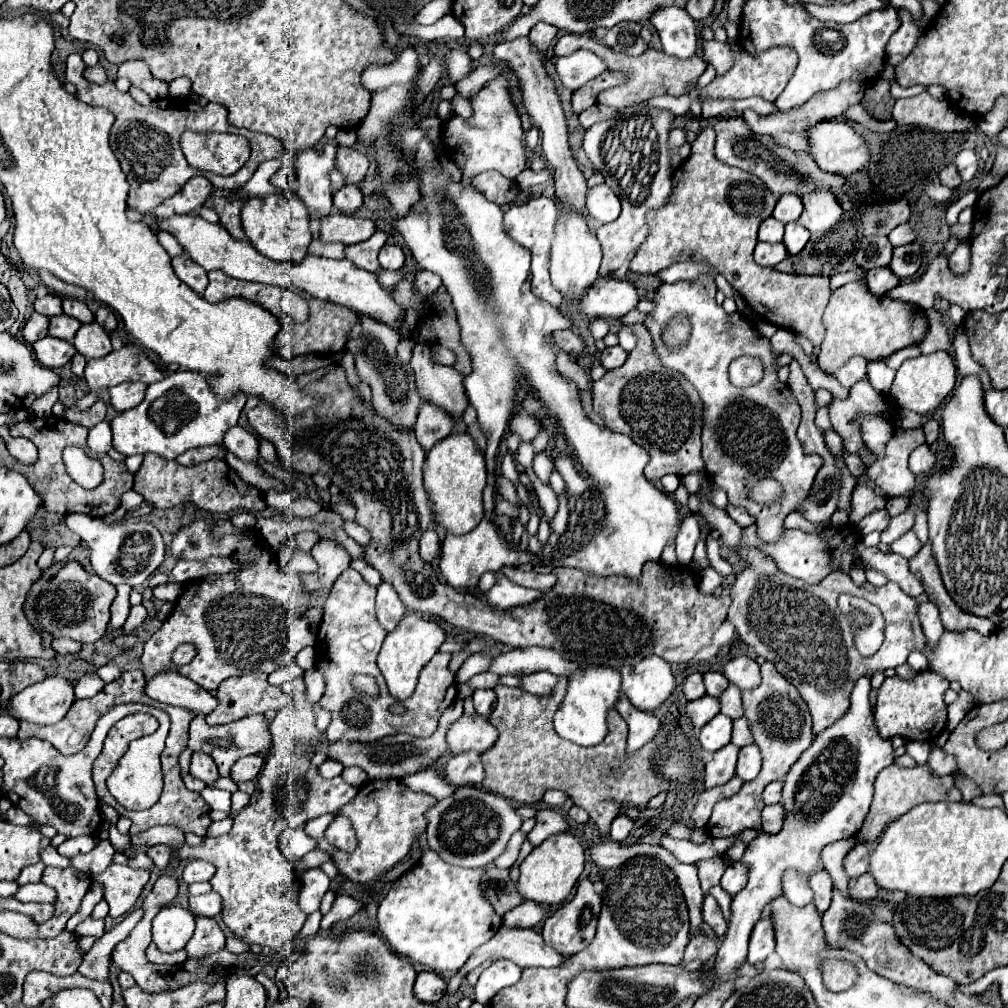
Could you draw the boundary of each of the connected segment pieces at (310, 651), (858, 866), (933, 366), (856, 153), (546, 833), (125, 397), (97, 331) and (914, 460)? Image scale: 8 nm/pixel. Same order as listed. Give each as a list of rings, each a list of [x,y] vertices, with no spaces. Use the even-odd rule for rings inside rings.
[[[308,646],[308,648],[304,648],[300,654],[298,654],[298,658],[296,658],[296,662],[304,668],[304,670],[308,670],[308,668],[312,668],[314,664],[316,664],[316,652],[314,652],[314,648],[312,646]]]
[[[856,844],[844,858],[844,872],[850,878],[862,876],[864,872],[868,872],[868,858],[870,858],[870,850],[866,844]]]
[[[938,350],[932,354],[920,354],[918,358],[906,360],[896,372],[896,378],[892,384],[892,396],[896,394],[894,398],[902,408],[908,408],[918,414],[928,414],[946,400],[946,396],[954,390],[954,384],[956,384],[954,358],[948,352]]]
[[[820,122],[804,134],[808,140],[808,154],[824,172],[850,176],[870,162],[866,142],[846,122]]]
[[[540,808],[536,812],[536,816],[534,816],[534,820],[536,820],[536,826],[528,834],[528,840],[530,840],[532,846],[542,844],[552,834],[560,834],[560,832],[564,832],[568,828],[564,816],[560,812],[556,812],[556,810],[552,810],[552,808]]]
[[[124,382],[118,386],[112,386],[110,392],[110,404],[118,410],[130,410],[134,406],[138,406],[144,400],[144,392],[146,392],[146,384],[144,382]]]
[[[92,322],[92,324],[82,324],[80,330],[76,332],[74,336],[74,342],[72,342],[78,352],[82,356],[86,356],[86,360],[92,360],[92,358],[102,358],[106,356],[108,352],[112,352],[112,346],[110,346],[110,338],[106,334],[106,330]]]
[[[928,444],[918,446],[918,448],[910,454],[908,460],[909,469],[916,474],[916,478],[928,476],[928,474],[936,468],[936,462],[938,462],[936,452],[932,452]]]

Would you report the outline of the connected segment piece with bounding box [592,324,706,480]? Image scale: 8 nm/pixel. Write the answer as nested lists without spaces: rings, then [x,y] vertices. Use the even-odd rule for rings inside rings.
[[[634,324],[632,332],[636,334],[638,344],[628,354],[626,362],[616,370],[608,370],[592,384],[592,410],[610,430],[622,432],[646,448],[650,462],[644,468],[644,476],[648,480],[660,480],[664,474],[706,474],[704,460],[700,456],[702,402],[698,392],[690,382],[686,382],[682,374],[672,372],[660,364],[660,358],[652,348],[650,332],[644,328],[644,324]]]

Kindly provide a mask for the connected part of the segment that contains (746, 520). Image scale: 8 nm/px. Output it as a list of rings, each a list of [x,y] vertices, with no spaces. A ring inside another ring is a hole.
[[[730,504],[730,506],[726,508],[726,512],[728,512],[728,516],[730,516],[732,520],[736,520],[742,528],[754,524],[754,520],[750,518],[750,514],[748,514],[744,508],[738,508],[738,506],[732,506],[732,504]]]

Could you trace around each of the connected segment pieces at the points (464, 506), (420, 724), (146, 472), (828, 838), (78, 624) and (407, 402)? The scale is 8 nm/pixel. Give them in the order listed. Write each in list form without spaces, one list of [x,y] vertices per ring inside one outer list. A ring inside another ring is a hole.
[[[450,434],[446,440],[440,440],[426,456],[424,462],[424,488],[432,500],[432,514],[434,522],[438,522],[446,532],[450,534],[466,534],[478,526],[478,522],[484,516],[482,508],[482,490],[486,486],[486,464],[484,456],[480,454],[476,442],[470,438],[470,434]]]
[[[346,568],[336,578],[332,596],[328,598],[326,608],[324,608],[320,636],[324,630],[326,654],[324,654],[324,658],[318,660],[316,668],[324,674],[324,680],[326,680],[326,692],[320,700],[320,706],[332,714],[332,722],[326,728],[326,736],[330,742],[336,742],[336,740],[370,742],[370,740],[378,740],[378,738],[398,733],[408,733],[416,738],[432,736],[432,732],[438,726],[438,718],[458,696],[458,684],[454,680],[454,674],[448,672],[452,654],[438,652],[428,662],[428,666],[420,672],[414,694],[408,700],[400,702],[406,712],[404,714],[390,712],[390,706],[398,704],[398,702],[388,692],[386,682],[376,666],[376,656],[380,652],[382,640],[386,638],[386,632],[380,626],[380,622],[376,620],[374,600],[376,600],[376,588],[370,586],[354,568]],[[356,674],[368,674],[368,676],[376,678],[376,684],[378,684],[376,698],[360,694],[352,688],[352,678]]]
[[[150,452],[148,456],[144,456],[144,462],[136,472],[134,480],[134,490],[140,492],[146,502],[152,502],[156,508],[194,504],[196,508],[210,514],[226,514],[232,510],[262,512],[268,508],[268,504],[264,502],[264,494],[258,488],[242,482],[238,472],[230,468],[224,460],[210,460],[196,466],[180,466],[174,460],[164,460],[162,456]]]
[[[870,676],[858,678],[850,696],[850,708],[844,718],[820,732],[812,746],[790,768],[782,790],[782,804],[786,810],[784,828],[774,836],[762,832],[748,844],[740,860],[748,866],[748,884],[732,898],[728,932],[716,954],[714,986],[722,984],[724,980],[738,978],[734,970],[746,960],[748,940],[754,924],[760,920],[764,908],[776,896],[782,896],[782,874],[788,868],[804,874],[812,872],[818,866],[820,852],[826,844],[848,838],[862,828],[872,802],[874,780],[882,768],[896,760],[892,740],[878,736],[872,716],[870,690]],[[802,792],[812,792],[812,796],[800,796]]]
[[[68,562],[50,582],[46,582],[46,592],[38,600],[40,624],[54,638],[68,636],[82,644],[96,642],[110,622],[110,604],[114,598],[116,588],[112,584],[96,574],[88,574],[78,562]]]
[[[358,316],[358,322],[352,326],[348,334],[346,350],[354,354],[356,372],[362,382],[372,388],[372,406],[380,416],[390,420],[392,424],[400,424],[402,428],[412,428],[416,424],[416,414],[420,406],[420,396],[414,386],[414,372],[410,364],[398,366],[396,346],[400,342],[400,332],[396,328],[388,328],[388,324],[380,324],[370,316]]]

